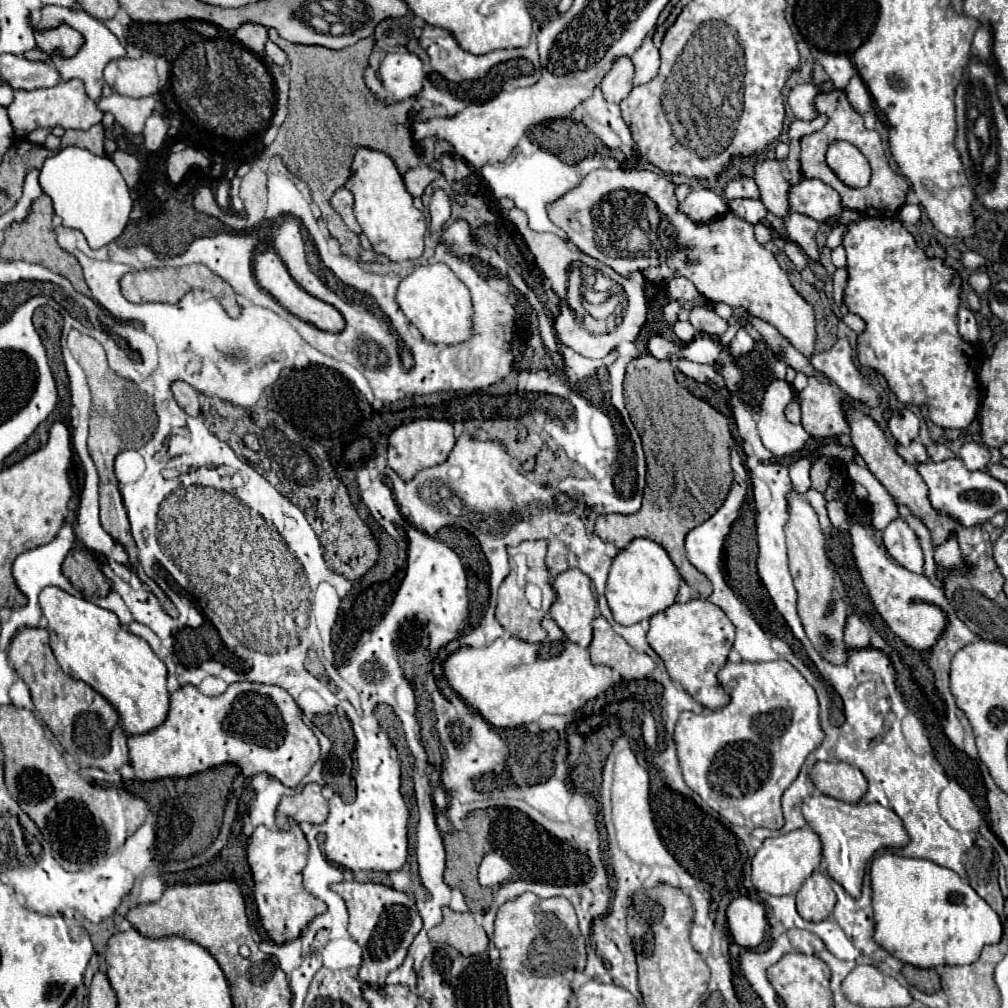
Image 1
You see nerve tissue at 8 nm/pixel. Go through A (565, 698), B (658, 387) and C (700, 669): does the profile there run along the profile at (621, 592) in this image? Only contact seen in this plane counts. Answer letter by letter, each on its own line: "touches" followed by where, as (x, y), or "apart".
A: apart
B: touches (661, 546)
C: touches (661, 611)

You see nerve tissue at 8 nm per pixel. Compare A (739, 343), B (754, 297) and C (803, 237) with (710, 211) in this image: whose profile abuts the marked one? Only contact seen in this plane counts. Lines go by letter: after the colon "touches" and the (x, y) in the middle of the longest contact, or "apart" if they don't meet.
A: apart
B: touches (693, 221)
C: apart

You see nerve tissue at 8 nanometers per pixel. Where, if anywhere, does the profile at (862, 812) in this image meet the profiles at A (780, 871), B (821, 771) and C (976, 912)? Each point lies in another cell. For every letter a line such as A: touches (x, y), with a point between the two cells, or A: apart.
A: touches (819, 840)
B: touches (837, 798)
C: touches (881, 852)

